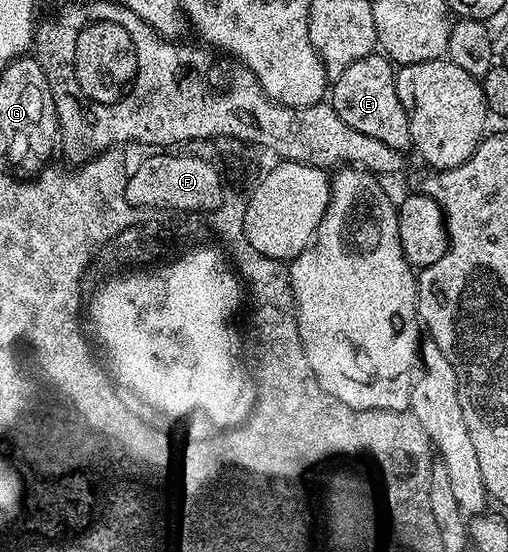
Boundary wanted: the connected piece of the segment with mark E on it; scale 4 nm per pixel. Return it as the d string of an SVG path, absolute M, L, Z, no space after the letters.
M383 53L362 57L362 61L354 61L354 65L331 84L330 102L350 129L358 129L358 133L366 133L366 137L375 137L390 145L390 149L407 152L412 147L410 121L406 121L406 109L402 109L402 101L398 101L396 72L392 60Z

